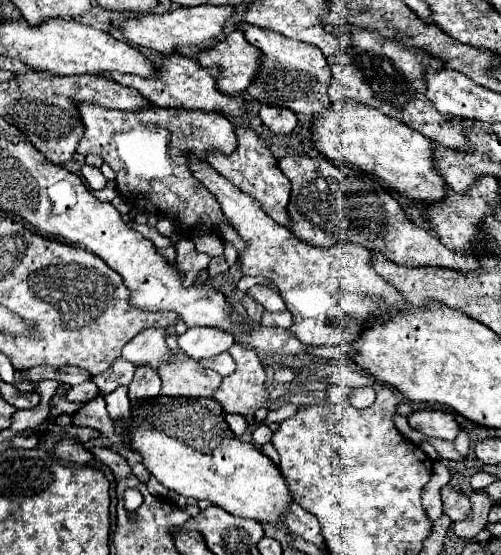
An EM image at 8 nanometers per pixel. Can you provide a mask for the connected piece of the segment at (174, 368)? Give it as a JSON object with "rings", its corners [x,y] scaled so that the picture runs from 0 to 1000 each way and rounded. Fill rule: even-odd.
{"rings":[[[333,604],[333,622],[349,636],[349,650],[325,658],[317,665],[317,679],[325,686],[321,712],[365,712],[365,715],[425,715],[441,694],[437,672],[421,665],[405,665],[389,647],[365,640],[353,625],[353,604]]]}

